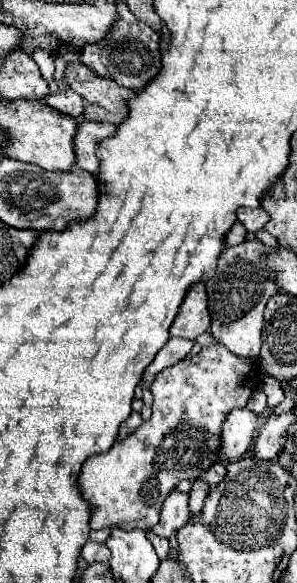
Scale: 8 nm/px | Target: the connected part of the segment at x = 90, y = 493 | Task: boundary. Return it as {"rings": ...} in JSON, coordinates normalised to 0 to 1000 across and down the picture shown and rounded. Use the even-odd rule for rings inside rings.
{"rings":[[[724,590],[724,593],[704,593],[704,597],[684,597],[663,611],[630,611],[623,617],[596,621],[589,628],[569,628],[556,635],[542,635],[529,645],[522,645],[522,655],[508,659],[508,676],[515,676],[515,714],[495,727],[475,727],[441,748],[428,748],[421,755],[407,758],[387,758],[380,768],[360,775],[360,779],[327,779],[327,782],[306,782],[300,789],[286,789],[279,796],[279,806],[266,813],[266,837],[279,837],[279,851],[306,861],[306,871],[313,871],[313,882],[306,882],[306,895],[300,902],[306,909],[340,909],[340,906],[367,906],[367,902],[394,902],[394,906],[414,906],[414,909],[455,909],[455,906],[481,906],[481,909],[502,909],[508,902],[522,902],[535,895],[535,878],[542,878],[542,868],[556,861],[556,854],[576,847],[576,840],[589,840],[589,834],[609,827],[609,823],[663,823],[677,820],[737,786],[737,765],[744,765],[744,731],[764,717],[764,710],[785,703],[785,700],[811,700],[832,693],[832,686],[845,683],[852,676],[852,666],[872,659],[872,645],[859,642],[852,635],[852,621],[832,614],[805,614],[791,607],[778,607],[751,590]]]}

